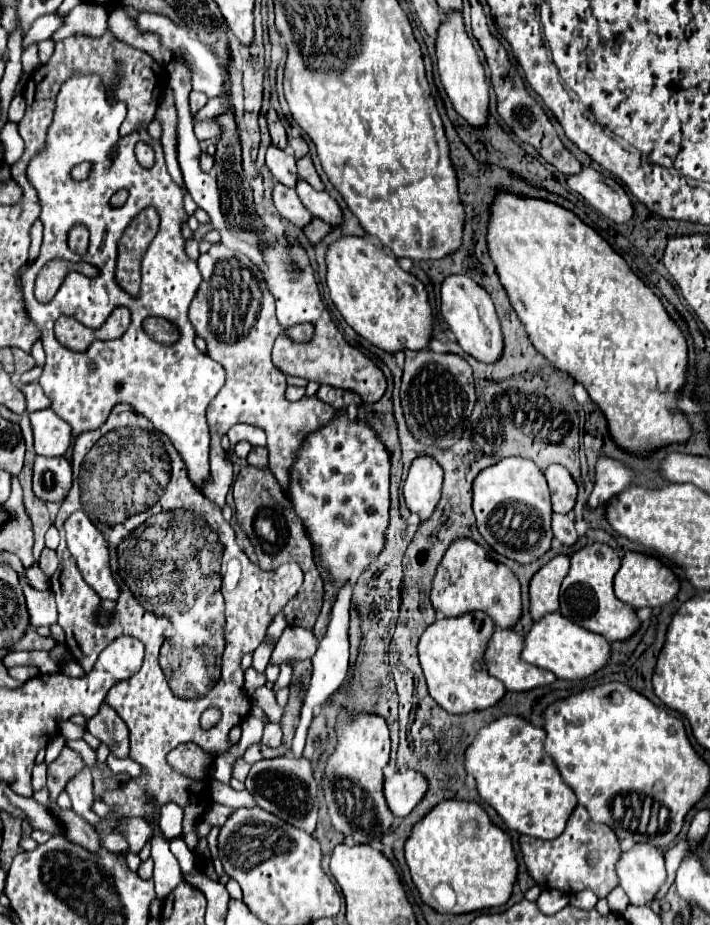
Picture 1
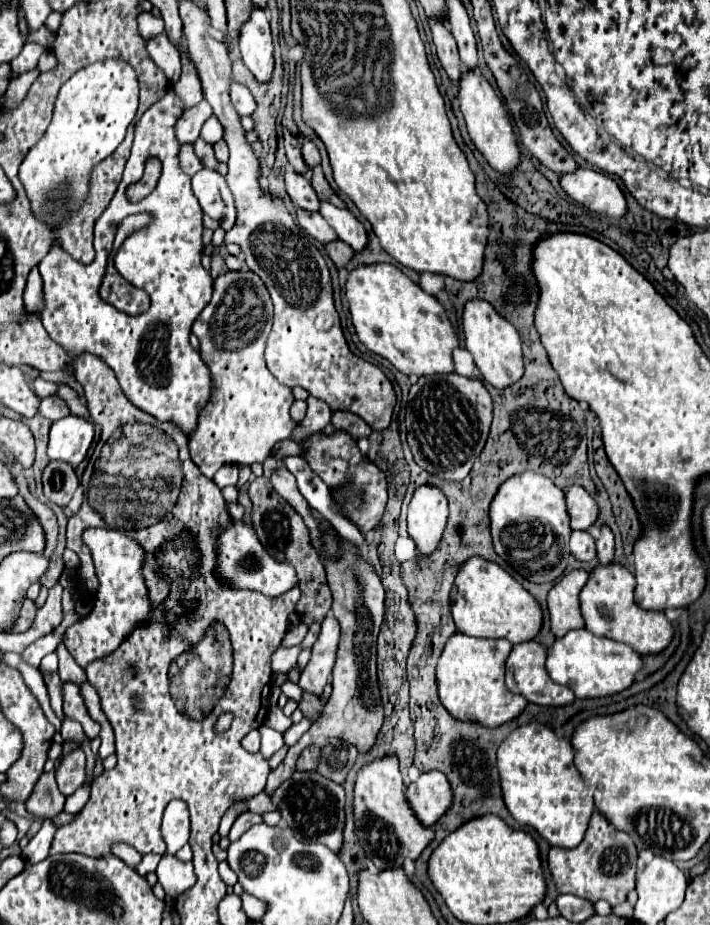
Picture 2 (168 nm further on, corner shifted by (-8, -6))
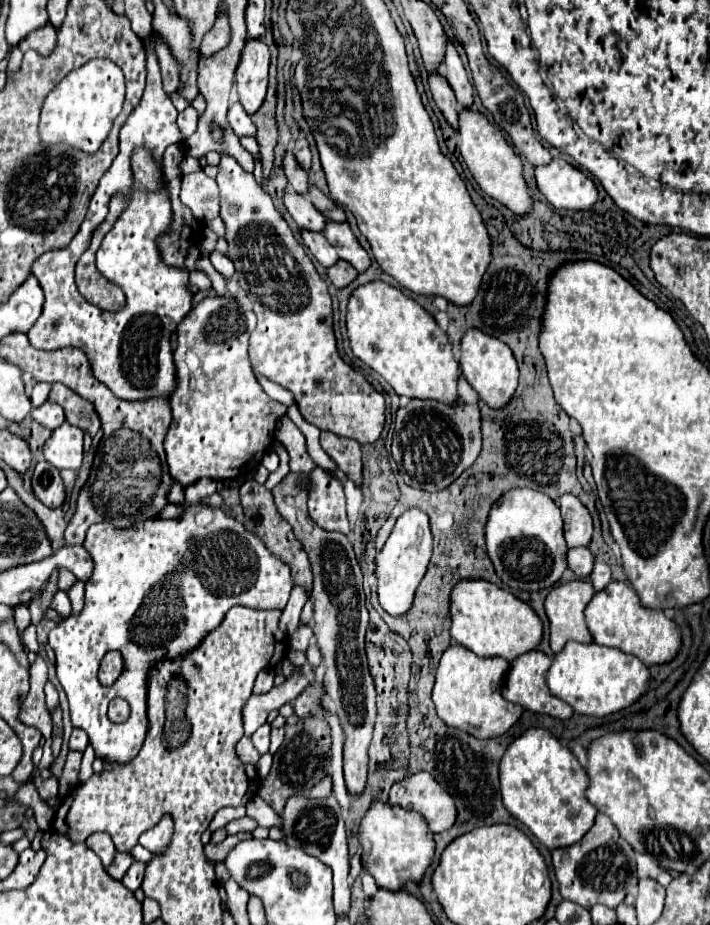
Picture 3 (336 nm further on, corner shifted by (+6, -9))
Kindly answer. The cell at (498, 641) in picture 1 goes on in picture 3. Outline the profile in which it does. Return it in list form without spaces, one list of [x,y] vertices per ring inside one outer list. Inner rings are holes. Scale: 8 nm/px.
[[[530,650],[518,658],[514,658],[510,662],[510,668],[508,668],[508,674],[506,674],[506,684],[504,684],[504,690],[502,690],[502,696],[514,704],[520,704],[522,708],[526,710],[532,710],[532,712],[540,712],[540,714],[550,714],[554,718],[570,718],[574,714],[574,710],[562,702],[560,698],[552,696],[546,682],[544,682],[544,674],[548,670],[548,664],[550,664],[550,656],[546,656],[544,652],[538,652],[538,650]]]

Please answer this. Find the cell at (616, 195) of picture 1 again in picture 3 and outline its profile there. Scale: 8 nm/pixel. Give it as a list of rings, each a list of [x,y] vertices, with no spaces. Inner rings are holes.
[[[554,158],[548,166],[536,168],[536,182],[538,182],[538,190],[558,210],[590,210],[598,202],[598,190],[594,182],[572,164],[558,158]]]

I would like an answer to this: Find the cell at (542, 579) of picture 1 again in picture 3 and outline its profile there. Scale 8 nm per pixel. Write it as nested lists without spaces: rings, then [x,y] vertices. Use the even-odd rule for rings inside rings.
[[[574,580],[554,586],[544,600],[544,610],[550,620],[550,648],[560,652],[564,642],[592,642],[592,636],[584,622],[584,608],[594,594],[594,586],[588,580]]]

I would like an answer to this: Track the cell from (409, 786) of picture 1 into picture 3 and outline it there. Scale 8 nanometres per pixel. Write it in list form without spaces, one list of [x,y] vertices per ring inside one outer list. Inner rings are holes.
[[[418,772],[396,782],[390,790],[390,802],[422,814],[430,832],[448,830],[456,820],[452,796],[428,772]]]

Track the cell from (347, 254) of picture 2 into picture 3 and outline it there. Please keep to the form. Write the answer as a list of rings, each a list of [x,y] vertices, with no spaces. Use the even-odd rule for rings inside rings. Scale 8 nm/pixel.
[[[338,260],[338,262],[336,262],[332,268],[328,268],[326,272],[328,272],[330,282],[332,282],[336,288],[342,288],[342,286],[350,284],[350,282],[358,276],[356,268],[354,268],[350,262],[346,262],[346,260]]]

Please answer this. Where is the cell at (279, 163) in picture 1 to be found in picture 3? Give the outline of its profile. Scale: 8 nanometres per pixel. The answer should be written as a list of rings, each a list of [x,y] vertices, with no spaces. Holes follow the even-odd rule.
[[[292,190],[284,192],[284,206],[288,210],[288,214],[292,216],[292,220],[306,230],[316,230],[320,232],[324,228],[326,218],[314,208],[312,202],[308,202],[302,194],[296,194]]]

